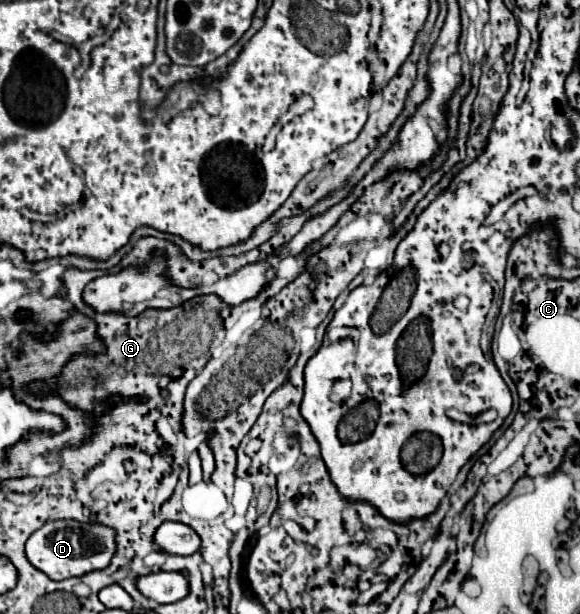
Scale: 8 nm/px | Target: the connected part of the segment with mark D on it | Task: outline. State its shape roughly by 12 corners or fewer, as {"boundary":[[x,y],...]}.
{"boundary":[[47,520],[25,556],[51,580],[105,568],[111,528]]}

